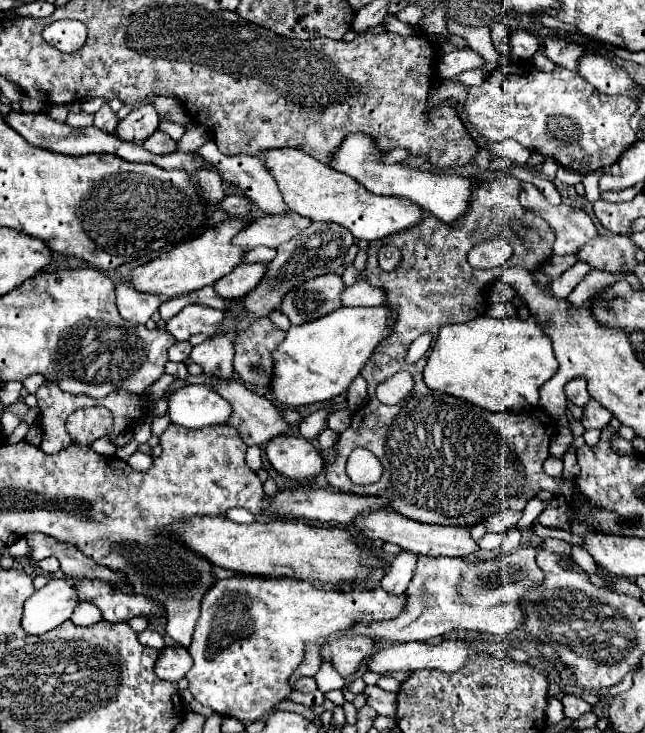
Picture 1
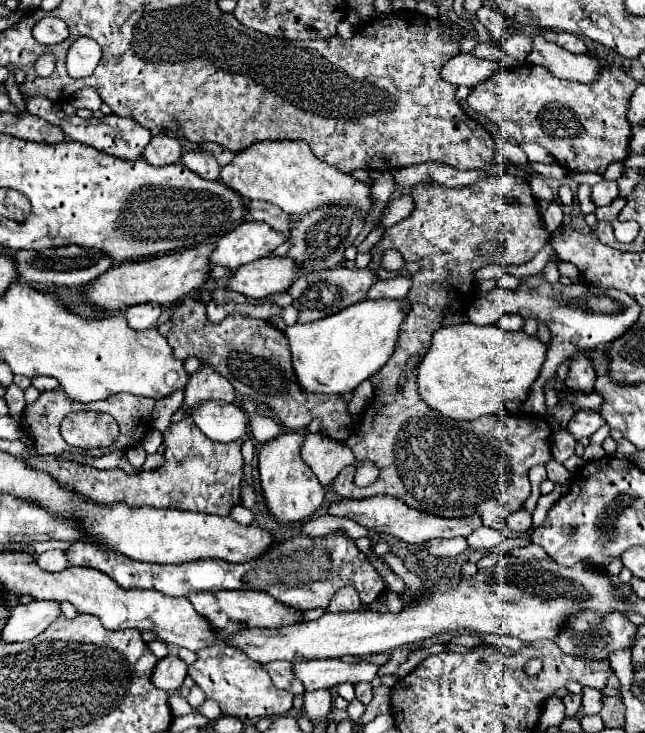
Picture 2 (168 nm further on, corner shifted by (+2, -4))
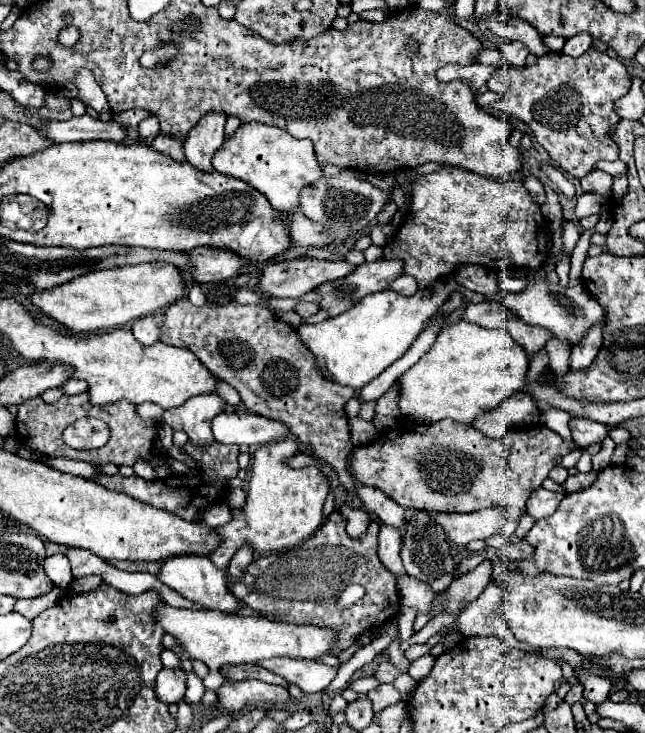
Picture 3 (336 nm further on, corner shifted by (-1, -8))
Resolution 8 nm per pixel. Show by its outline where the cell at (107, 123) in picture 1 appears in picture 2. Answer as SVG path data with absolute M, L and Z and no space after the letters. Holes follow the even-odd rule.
M85 88L85 90L79 90L79 92L73 96L71 104L73 104L75 108L89 108L89 110L95 112L95 110L101 108L103 102L101 102L97 90L93 90L93 88Z

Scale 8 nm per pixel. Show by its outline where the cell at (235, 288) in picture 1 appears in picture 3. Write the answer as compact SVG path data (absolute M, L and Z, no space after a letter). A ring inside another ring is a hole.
M286 260L264 268L260 290L276 298L300 298L302 294L338 278L348 276L356 266L346 260Z

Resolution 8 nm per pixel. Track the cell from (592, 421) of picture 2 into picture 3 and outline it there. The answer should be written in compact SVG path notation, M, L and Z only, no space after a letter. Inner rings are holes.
M572 418L570 430L572 430L572 440L582 448L594 442L602 442L608 436L608 426L594 422L590 418Z

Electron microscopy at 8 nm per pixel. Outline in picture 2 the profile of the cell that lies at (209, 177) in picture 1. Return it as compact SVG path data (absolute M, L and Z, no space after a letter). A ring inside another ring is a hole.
M193 150L193 152L185 152L181 160L197 176L205 180L219 180L219 164L213 158L213 154L203 152L203 150Z

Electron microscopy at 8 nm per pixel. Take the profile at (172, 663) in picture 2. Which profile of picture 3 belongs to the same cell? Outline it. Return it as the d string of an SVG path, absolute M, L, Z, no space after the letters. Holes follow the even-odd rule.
M170 668L160 670L160 674L156 678L154 692L164 704L180 702L184 698L184 690L186 690L184 670L170 670Z

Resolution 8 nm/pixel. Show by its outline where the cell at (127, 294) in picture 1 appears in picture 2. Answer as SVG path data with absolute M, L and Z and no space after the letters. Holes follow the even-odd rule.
M145 302L141 306L131 306L131 308L125 310L127 324L133 330L147 330L147 328L151 328L157 322L159 314L161 314L161 306L157 306L155 302Z

